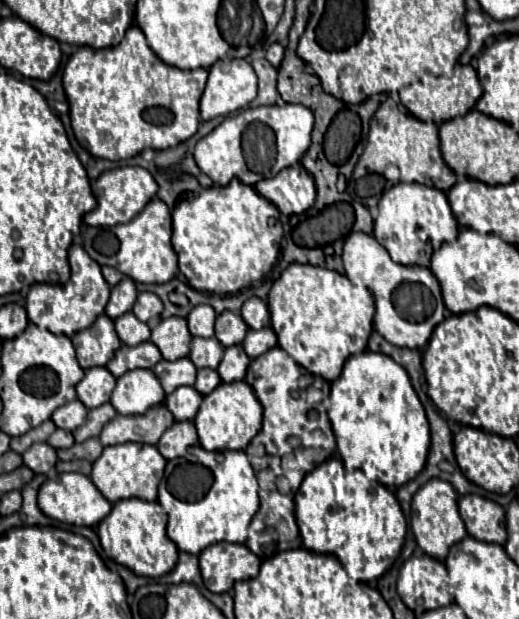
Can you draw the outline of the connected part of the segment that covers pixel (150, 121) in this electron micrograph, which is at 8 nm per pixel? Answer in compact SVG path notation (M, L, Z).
M137 25L129 27L117 47L99 51L79 47L63 71L63 87L77 141L93 157L109 161L135 157L143 149L163 151L177 147L195 135L205 81L205 69L181 71L165 65L151 51Z

